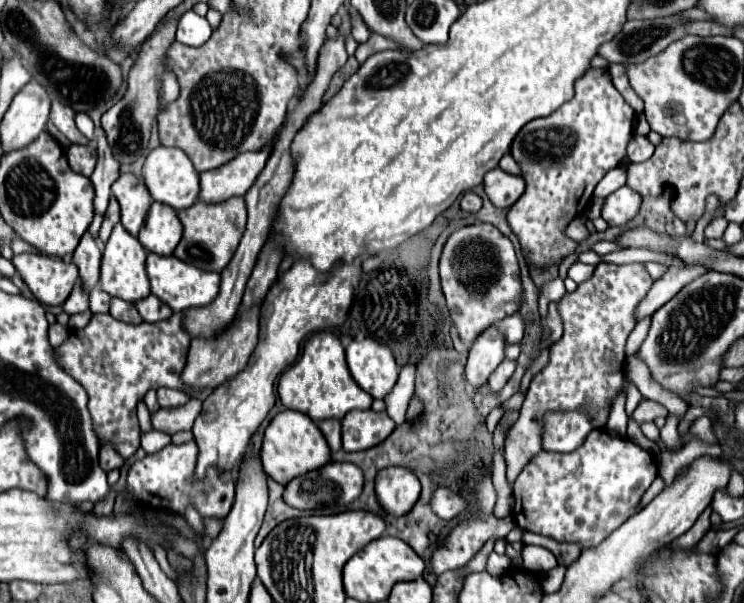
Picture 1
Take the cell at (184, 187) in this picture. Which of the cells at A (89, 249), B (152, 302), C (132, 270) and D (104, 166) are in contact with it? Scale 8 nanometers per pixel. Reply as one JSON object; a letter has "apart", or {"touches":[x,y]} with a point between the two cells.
{"A":"apart","B":"apart","C":"apart","D":"apart"}

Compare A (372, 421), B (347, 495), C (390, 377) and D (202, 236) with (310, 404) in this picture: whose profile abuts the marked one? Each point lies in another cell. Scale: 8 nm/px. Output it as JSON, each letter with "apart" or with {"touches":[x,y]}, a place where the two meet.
{"A":{"touches":[354,409]},"B":"apart","C":{"touches":[354,379]},"D":"apart"}

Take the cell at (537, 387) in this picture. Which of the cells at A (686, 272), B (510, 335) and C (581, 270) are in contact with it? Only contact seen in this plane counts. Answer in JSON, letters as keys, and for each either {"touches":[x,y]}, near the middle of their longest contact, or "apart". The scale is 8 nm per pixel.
{"A":{"touches":[640,301]},"B":"apart","C":{"touches":[590,277]}}

